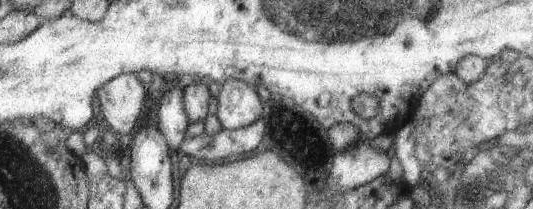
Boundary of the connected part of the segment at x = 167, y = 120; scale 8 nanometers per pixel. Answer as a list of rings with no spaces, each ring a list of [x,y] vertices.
[[[176,85],[161,96],[159,108],[160,128],[166,134],[172,149],[181,148],[183,142],[190,138],[189,128],[192,119],[185,104],[185,87]]]

